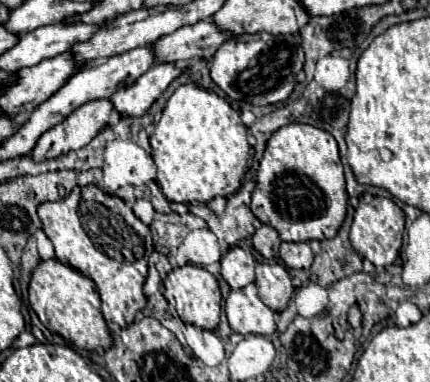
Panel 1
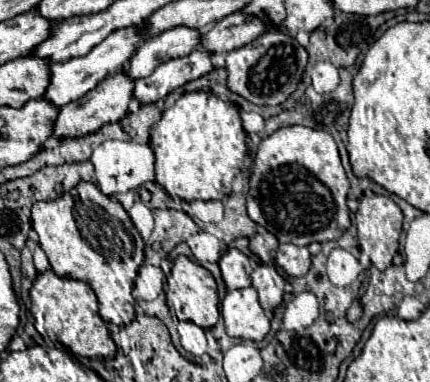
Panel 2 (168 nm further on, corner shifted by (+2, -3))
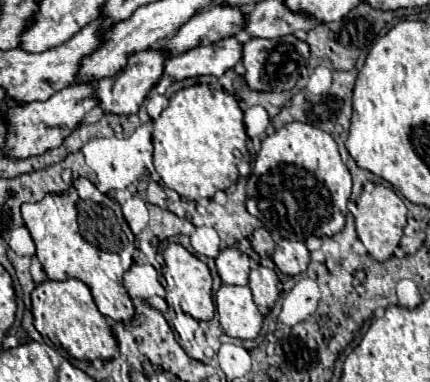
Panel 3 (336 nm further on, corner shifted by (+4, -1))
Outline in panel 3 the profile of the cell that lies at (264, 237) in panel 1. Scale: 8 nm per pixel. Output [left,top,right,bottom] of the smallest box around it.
[250,228,274,258]

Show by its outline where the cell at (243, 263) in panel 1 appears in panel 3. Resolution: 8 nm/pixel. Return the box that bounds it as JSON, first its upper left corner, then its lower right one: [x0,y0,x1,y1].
[216,248,250,286]

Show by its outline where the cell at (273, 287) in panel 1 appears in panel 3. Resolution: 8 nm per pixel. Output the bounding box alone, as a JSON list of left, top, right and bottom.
[250,266,280,308]

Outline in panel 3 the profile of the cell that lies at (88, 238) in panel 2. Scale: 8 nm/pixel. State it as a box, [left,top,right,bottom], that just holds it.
[22,178,136,322]

